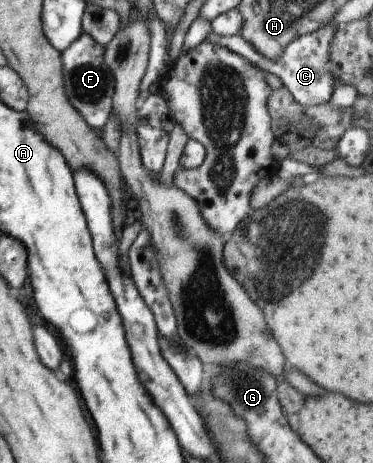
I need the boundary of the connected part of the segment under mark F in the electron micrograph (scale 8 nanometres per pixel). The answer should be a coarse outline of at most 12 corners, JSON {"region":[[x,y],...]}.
{"region":[[82,33],[62,56],[68,102],[91,128],[112,112],[104,48]]}

